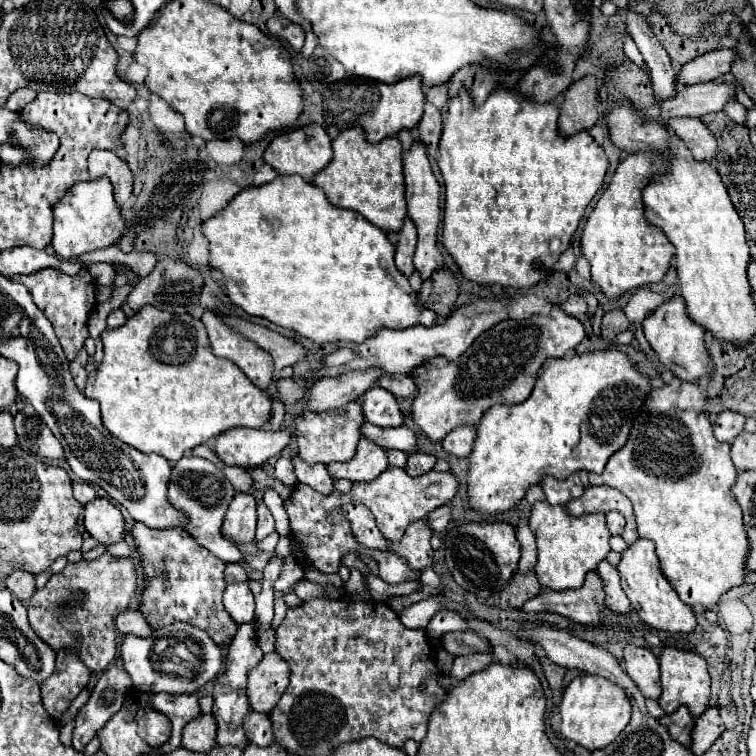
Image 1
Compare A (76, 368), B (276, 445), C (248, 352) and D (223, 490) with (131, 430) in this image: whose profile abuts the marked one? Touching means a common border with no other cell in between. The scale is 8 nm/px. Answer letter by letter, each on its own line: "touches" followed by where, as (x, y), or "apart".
A: touches (86, 382)
B: touches (237, 427)
C: touches (229, 359)
D: touches (180, 458)

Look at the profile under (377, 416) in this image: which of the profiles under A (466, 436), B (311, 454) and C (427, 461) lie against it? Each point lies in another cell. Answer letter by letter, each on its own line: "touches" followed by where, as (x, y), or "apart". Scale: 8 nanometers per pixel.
A: apart
B: touches (361, 410)
C: apart

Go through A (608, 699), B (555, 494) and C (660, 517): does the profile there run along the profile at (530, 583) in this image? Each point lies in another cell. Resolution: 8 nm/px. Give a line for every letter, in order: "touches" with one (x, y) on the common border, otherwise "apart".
A: apart
B: apart
C: apart

